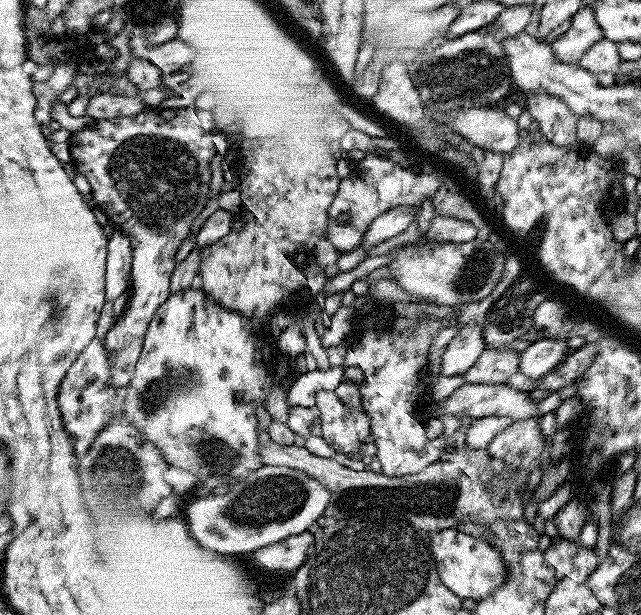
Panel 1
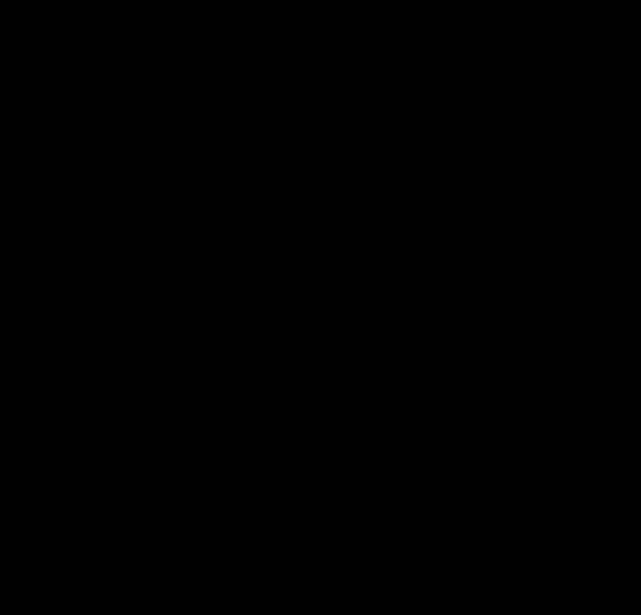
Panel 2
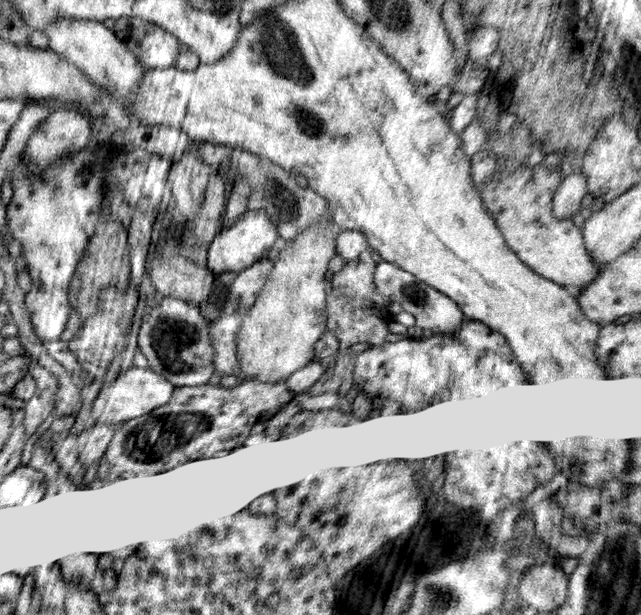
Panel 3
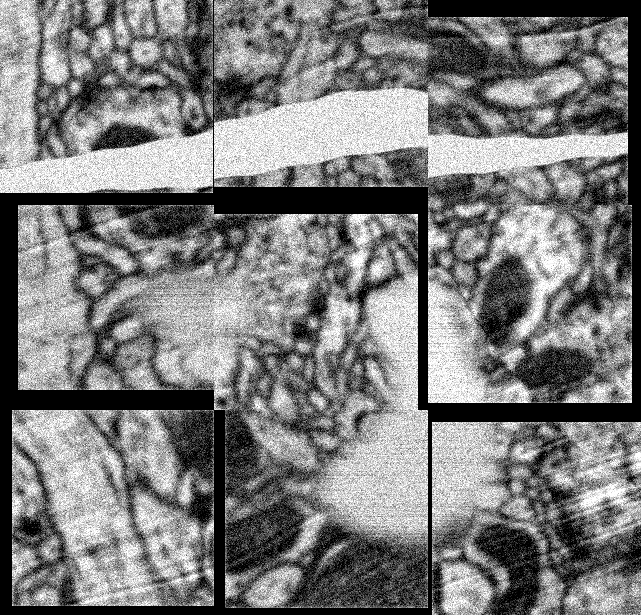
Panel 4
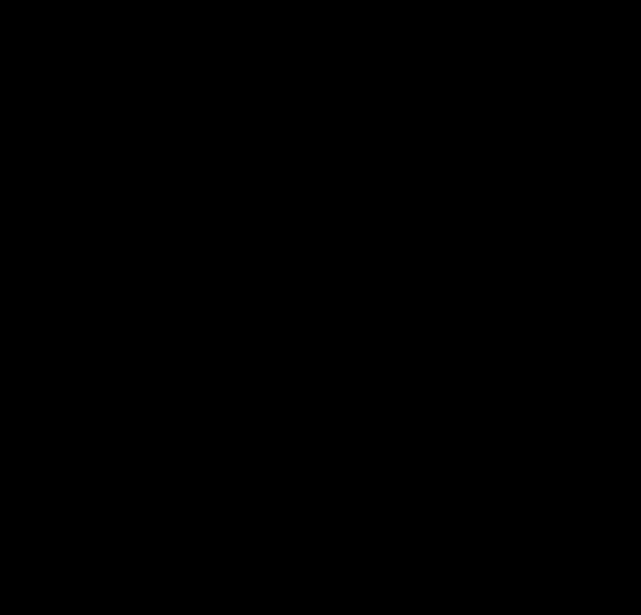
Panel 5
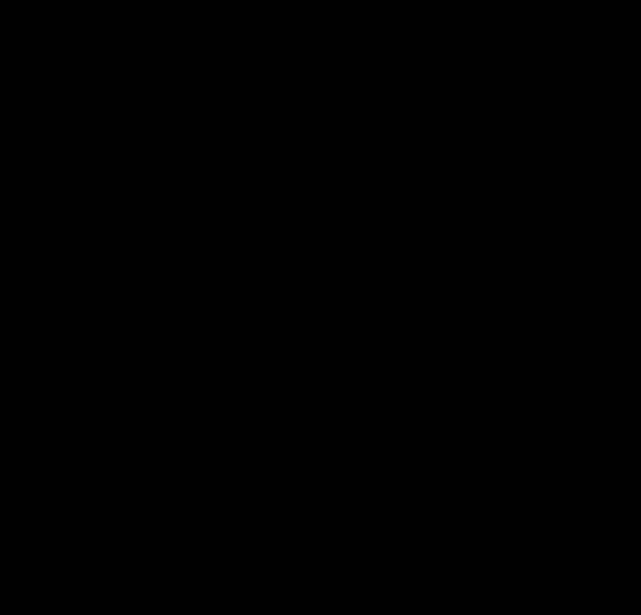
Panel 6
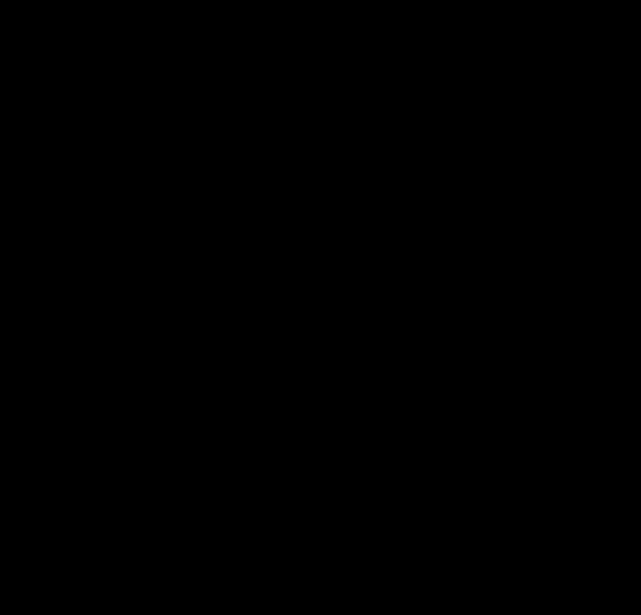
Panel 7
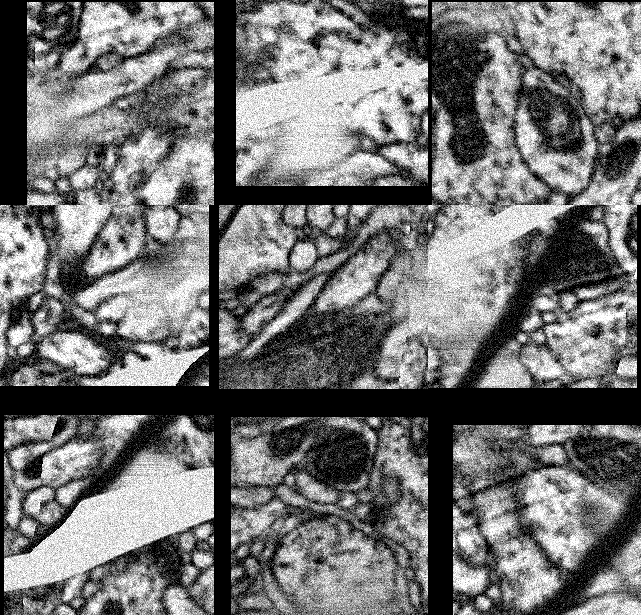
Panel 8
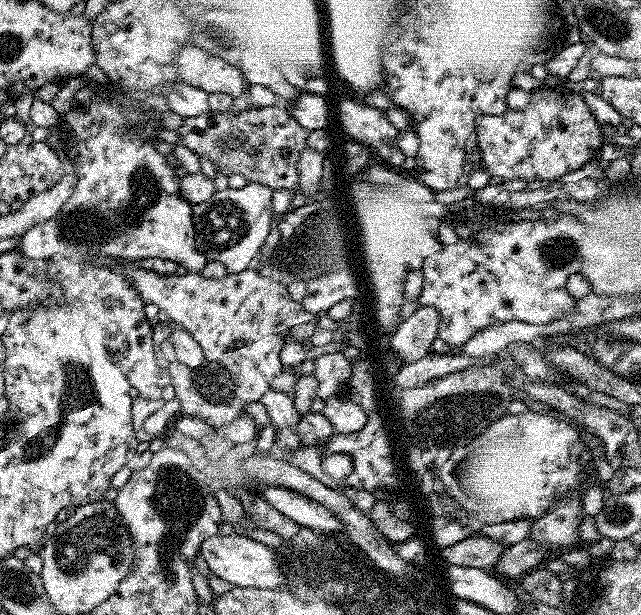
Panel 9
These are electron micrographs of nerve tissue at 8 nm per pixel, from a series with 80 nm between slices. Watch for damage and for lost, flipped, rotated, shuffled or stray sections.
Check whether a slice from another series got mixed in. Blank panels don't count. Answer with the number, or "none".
3

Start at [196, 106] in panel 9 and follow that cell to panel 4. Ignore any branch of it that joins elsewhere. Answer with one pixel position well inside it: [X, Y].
[515, 93]

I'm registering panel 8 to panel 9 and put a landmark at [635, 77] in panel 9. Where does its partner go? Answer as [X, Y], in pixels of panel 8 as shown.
[240, 505]

